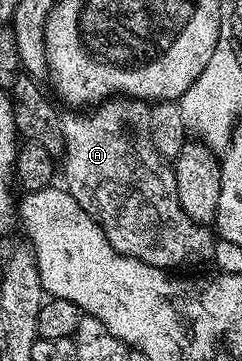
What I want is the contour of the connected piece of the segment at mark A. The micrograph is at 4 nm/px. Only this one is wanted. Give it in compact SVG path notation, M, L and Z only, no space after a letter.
M111 98L89 110L70 110L62 116L62 129L64 130L64 161L66 160L66 181L64 187L67 192L84 206L84 210L89 216L98 223L104 230L108 242L120 254L136 258L145 264L151 264L157 268L167 270L186 270L189 264L202 264L213 261L215 233L207 225L194 224L188 214L184 214L184 206L180 206L180 198L176 194L176 178L174 177L173 167L159 155L156 146L152 142L152 122L150 121L151 105L144 100L132 100L129 98Z

